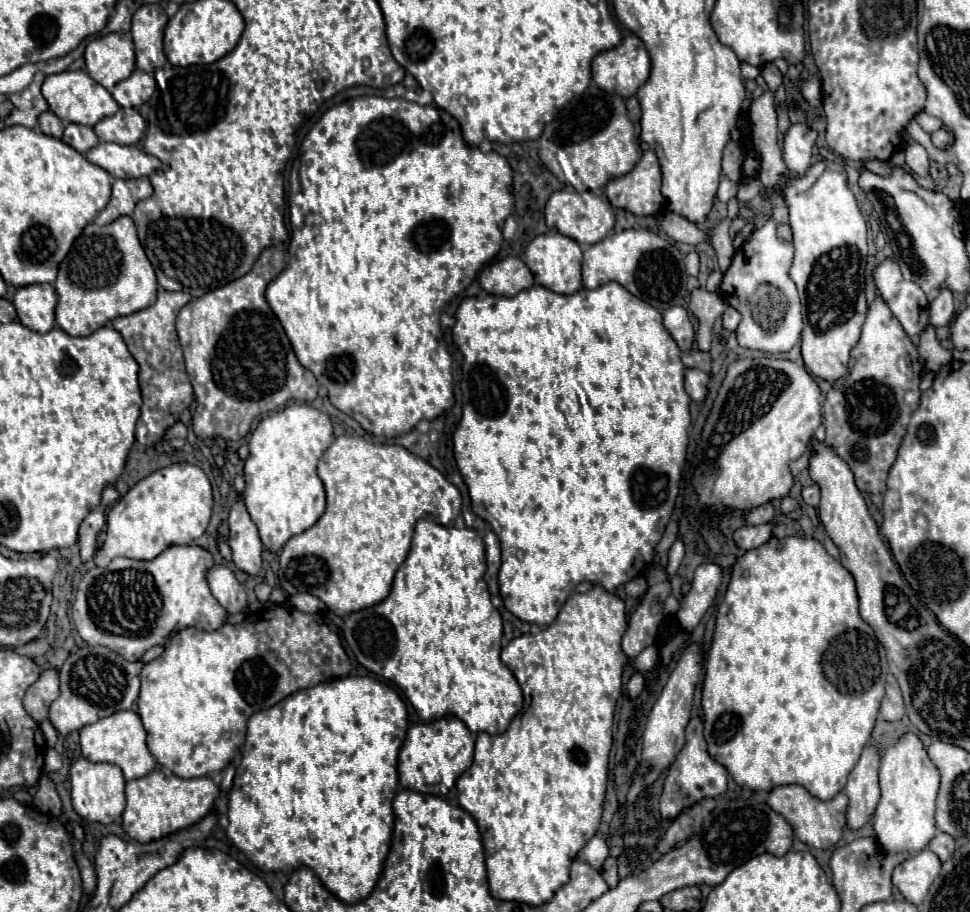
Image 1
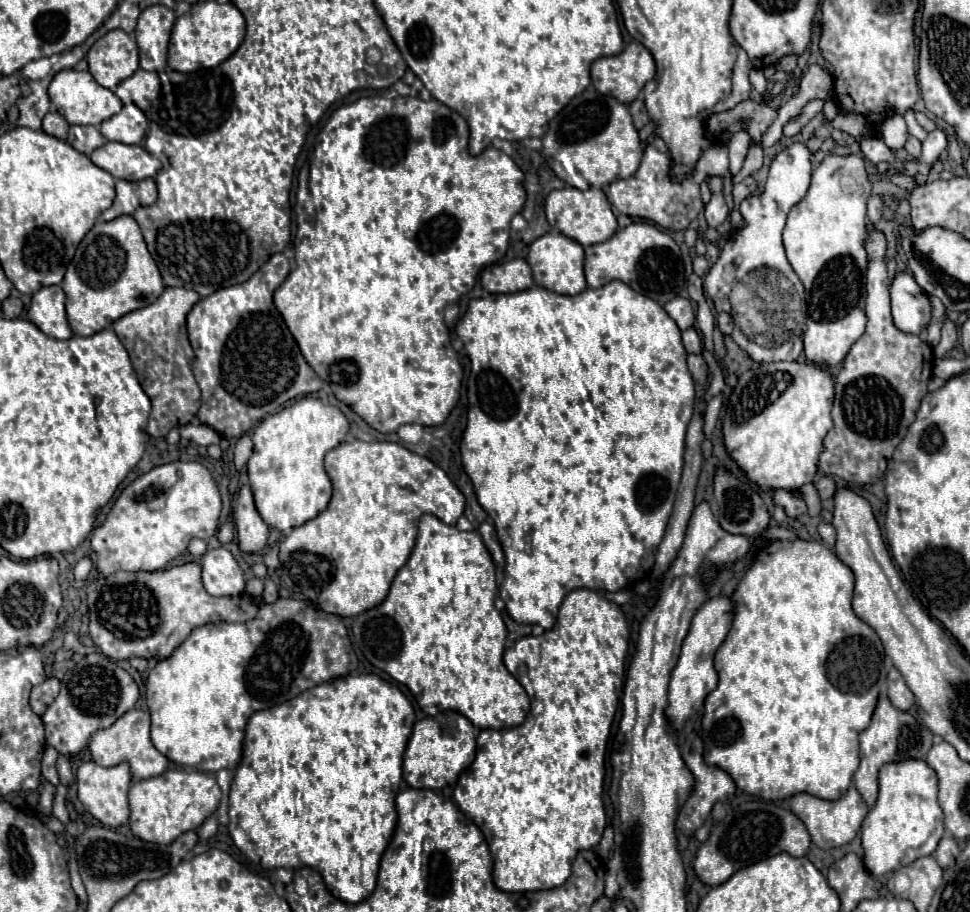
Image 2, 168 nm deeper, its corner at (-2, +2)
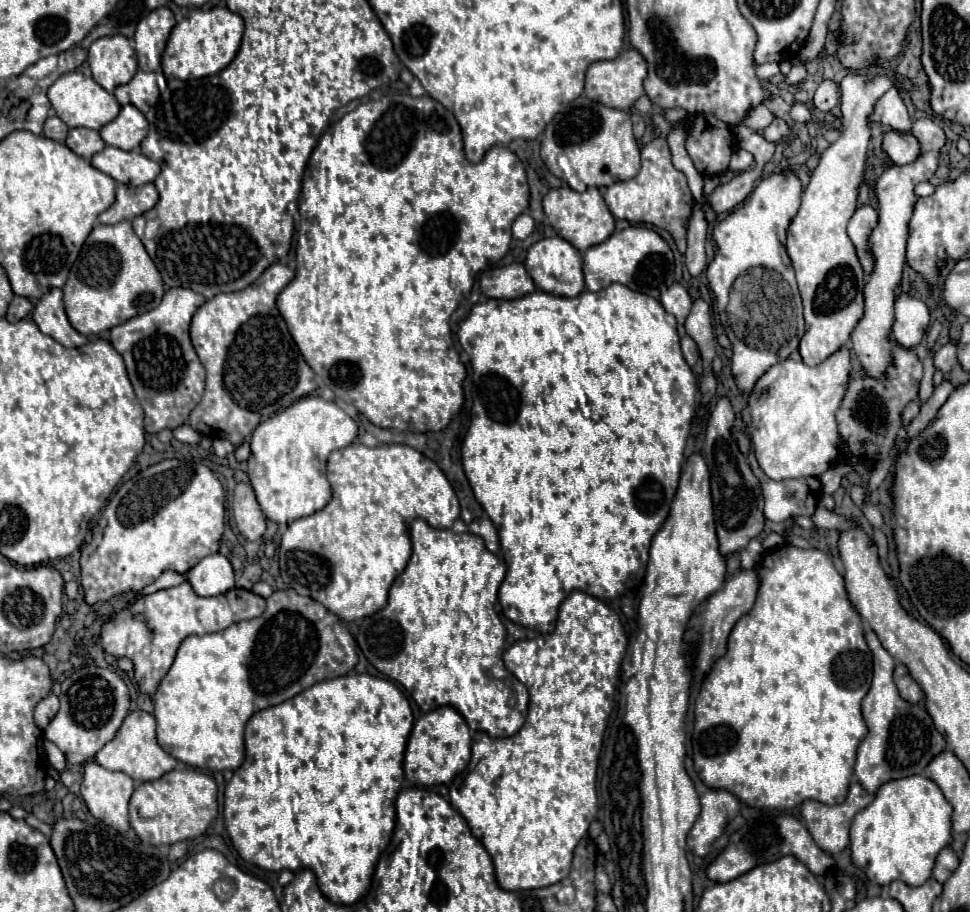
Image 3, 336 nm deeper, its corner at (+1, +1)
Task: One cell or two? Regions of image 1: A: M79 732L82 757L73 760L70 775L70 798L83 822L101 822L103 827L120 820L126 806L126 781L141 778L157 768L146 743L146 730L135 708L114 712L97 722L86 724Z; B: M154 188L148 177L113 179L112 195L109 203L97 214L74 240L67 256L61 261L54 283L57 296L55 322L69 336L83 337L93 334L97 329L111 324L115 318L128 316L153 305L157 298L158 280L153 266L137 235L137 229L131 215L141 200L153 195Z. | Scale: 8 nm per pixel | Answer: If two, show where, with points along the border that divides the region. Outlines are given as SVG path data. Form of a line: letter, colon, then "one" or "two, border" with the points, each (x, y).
A: two, border (82, 757), (84, 756), (92, 761), (114, 763), (122, 771), (123, 777), (126, 780)
B: two, border (130, 216), (128, 214), (120, 215), (103, 225), (93, 222)

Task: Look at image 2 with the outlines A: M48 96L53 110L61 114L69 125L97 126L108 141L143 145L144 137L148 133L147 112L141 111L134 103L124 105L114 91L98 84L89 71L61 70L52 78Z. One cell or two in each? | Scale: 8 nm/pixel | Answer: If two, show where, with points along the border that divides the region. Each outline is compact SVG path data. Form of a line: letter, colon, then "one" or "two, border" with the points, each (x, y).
A: two, border (124, 105), (117, 113), (104, 119), (97, 126)

